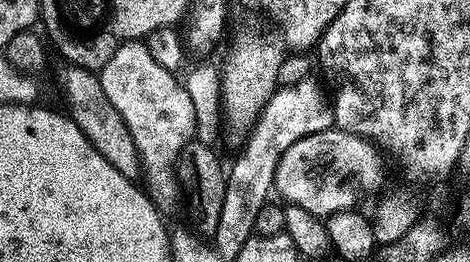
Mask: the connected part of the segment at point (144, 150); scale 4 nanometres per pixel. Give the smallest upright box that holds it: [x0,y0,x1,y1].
[97,39,196,215]

